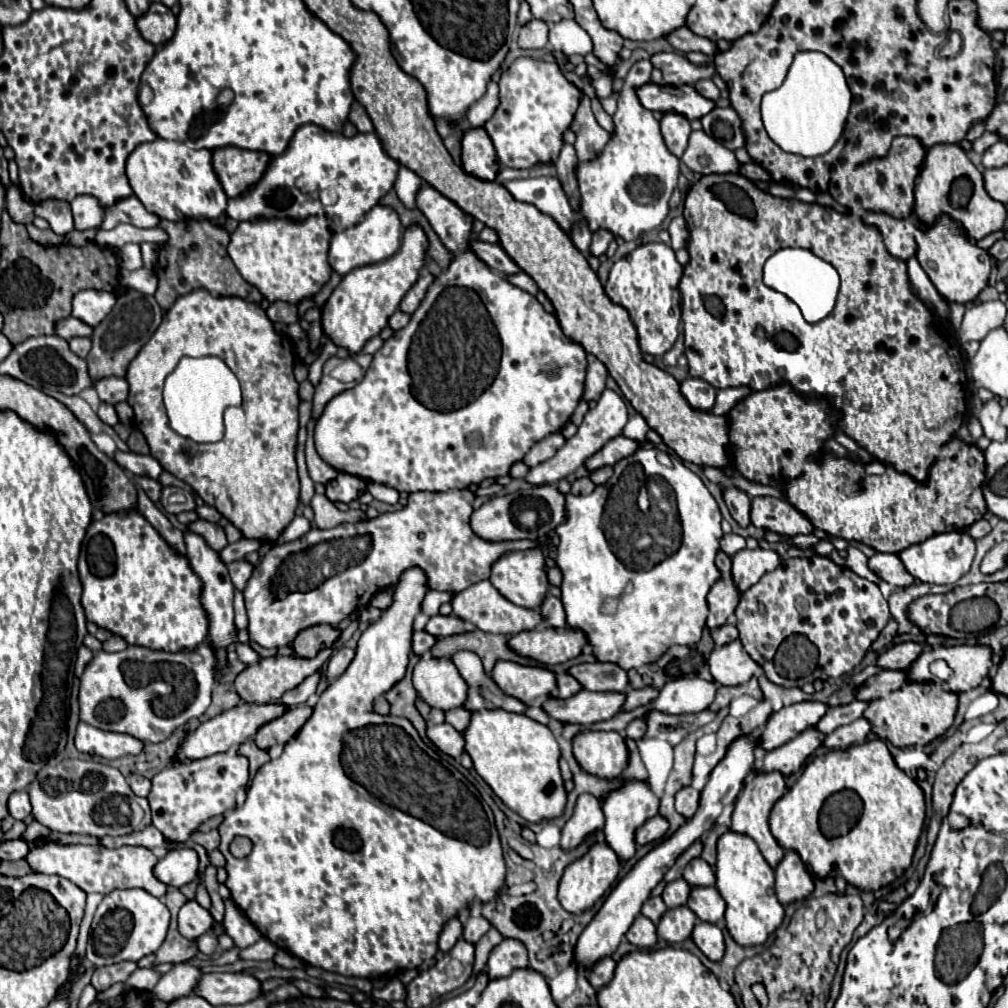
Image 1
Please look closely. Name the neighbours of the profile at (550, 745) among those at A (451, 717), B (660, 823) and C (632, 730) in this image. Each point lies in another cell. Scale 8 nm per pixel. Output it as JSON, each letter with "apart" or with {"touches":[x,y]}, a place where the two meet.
{"A":{"touches":[469,722]},"B":"apart","C":"apart"}

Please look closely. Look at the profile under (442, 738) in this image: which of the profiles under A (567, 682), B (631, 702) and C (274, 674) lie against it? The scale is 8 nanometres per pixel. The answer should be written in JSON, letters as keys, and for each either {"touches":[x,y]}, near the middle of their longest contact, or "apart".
{"A":"apart","B":"apart","C":"apart"}

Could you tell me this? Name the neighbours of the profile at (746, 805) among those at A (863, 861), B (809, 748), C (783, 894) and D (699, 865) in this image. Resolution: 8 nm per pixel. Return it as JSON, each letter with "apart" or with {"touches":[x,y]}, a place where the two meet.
{"A":{"touches":[769,824]},"B":{"touches":[772,771]},"C":{"touches":[781,860]},"D":"apart"}

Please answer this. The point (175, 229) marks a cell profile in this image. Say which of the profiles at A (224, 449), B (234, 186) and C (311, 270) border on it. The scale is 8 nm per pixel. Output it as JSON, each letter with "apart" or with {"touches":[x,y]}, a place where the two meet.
{"A":{"touches":[216,294]},"B":"apart","C":{"touches":[238,269]}}

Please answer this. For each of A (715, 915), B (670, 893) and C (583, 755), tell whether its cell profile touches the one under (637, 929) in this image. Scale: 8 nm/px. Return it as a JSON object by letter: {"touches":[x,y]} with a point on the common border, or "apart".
{"A":"apart","B":"apart","C":"apart"}

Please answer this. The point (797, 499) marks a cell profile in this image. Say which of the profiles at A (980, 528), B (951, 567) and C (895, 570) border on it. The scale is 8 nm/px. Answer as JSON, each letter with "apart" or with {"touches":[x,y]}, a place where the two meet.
{"A":{"touches":[974,522]},"B":{"touches":[931,536]},"C":{"touches":[886,552]}}

